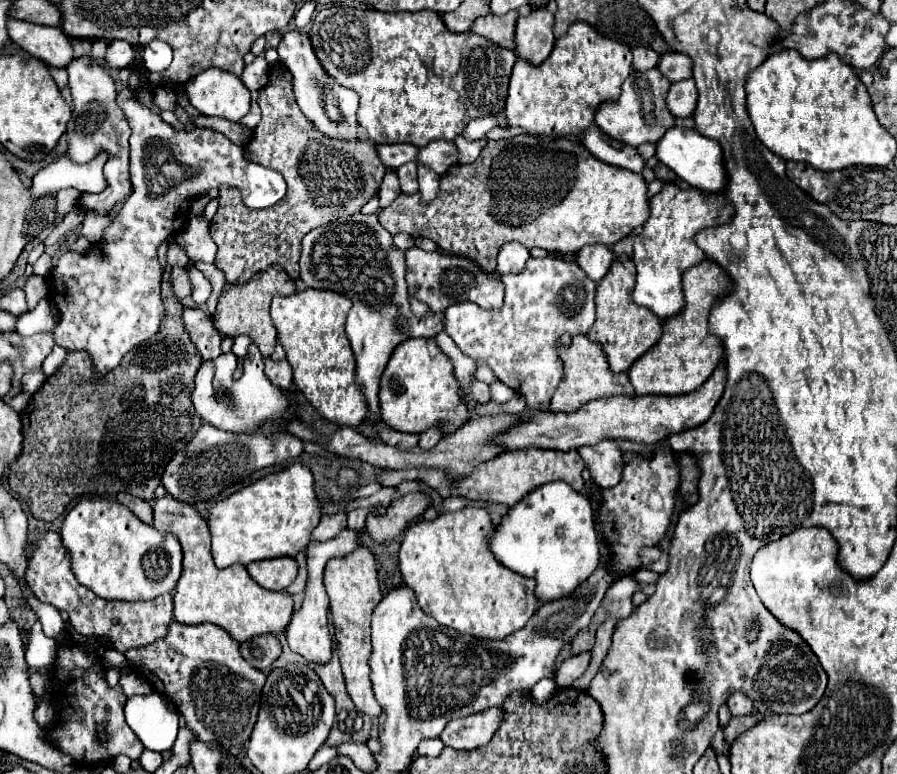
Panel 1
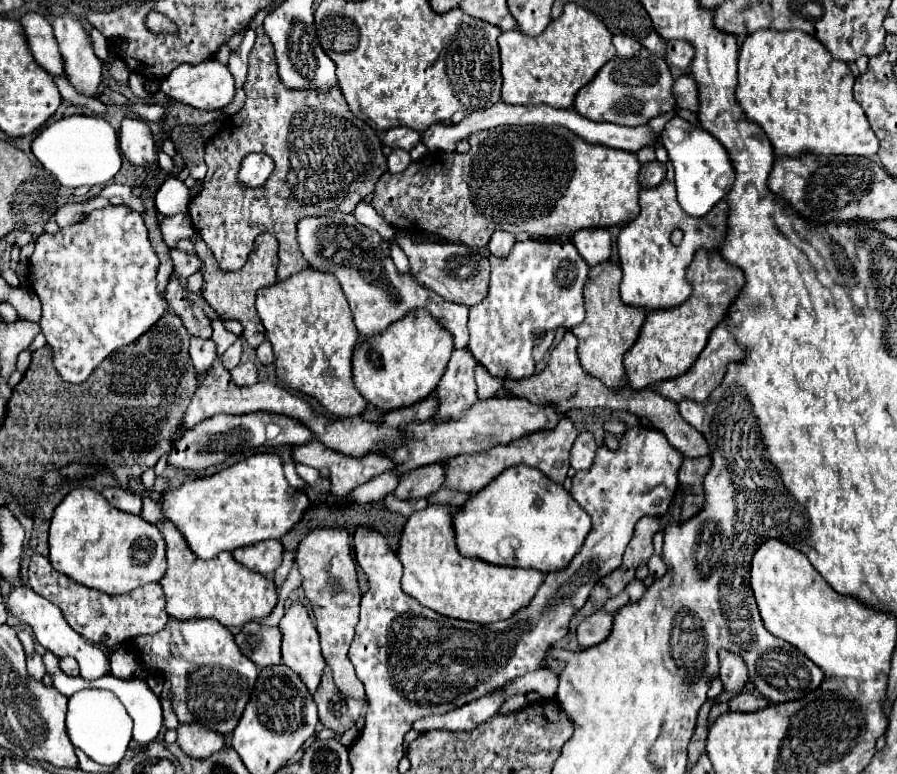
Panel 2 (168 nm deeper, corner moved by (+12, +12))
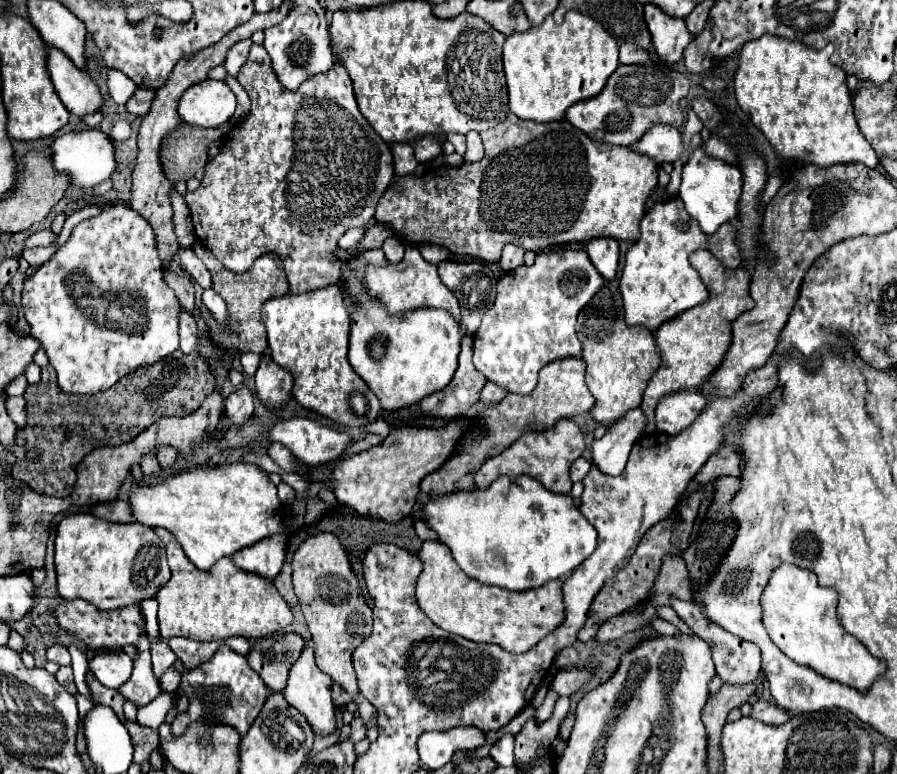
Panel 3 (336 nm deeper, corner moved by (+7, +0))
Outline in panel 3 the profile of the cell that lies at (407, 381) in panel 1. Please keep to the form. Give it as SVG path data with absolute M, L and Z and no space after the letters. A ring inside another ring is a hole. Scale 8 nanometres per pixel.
M372 302L352 310L350 316L352 316L352 330L350 330L348 360L352 358L352 368L376 394L384 410L390 412L412 406L420 402L424 396L440 392L440 388L448 386L448 380L452 380L458 368L456 356L460 354L460 340L462 340L460 324L456 324L456 320L448 316L448 312L422 308L420 312L406 312L404 316L388 316L380 302Z

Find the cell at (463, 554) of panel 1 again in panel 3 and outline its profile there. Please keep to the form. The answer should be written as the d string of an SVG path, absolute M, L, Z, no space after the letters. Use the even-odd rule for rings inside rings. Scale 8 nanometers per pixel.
M424 540L418 552L424 566L416 582L416 600L422 612L446 632L474 642L494 642L510 652L526 652L550 634L564 618L562 582L552 580L540 588L512 592L500 586L484 586L468 578L454 562L450 548L440 540Z

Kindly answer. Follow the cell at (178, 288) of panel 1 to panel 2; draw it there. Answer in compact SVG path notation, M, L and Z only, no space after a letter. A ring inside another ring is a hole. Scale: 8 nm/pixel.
M173 248L171 258L173 258L173 264L175 264L175 276L179 276L183 280L201 270L201 260L195 254L187 254L187 252Z

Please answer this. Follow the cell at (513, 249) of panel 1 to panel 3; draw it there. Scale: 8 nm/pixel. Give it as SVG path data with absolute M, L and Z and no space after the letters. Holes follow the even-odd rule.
M508 244L504 246L502 250L502 258L500 258L500 266L502 270L512 270L516 266L520 266L524 262L524 250L514 246L514 244Z

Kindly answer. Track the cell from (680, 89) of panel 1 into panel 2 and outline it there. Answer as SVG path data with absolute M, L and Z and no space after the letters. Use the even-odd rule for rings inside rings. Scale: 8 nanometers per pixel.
M681 76L673 84L673 92L679 108L687 108L691 112L699 110L699 88L691 76Z

